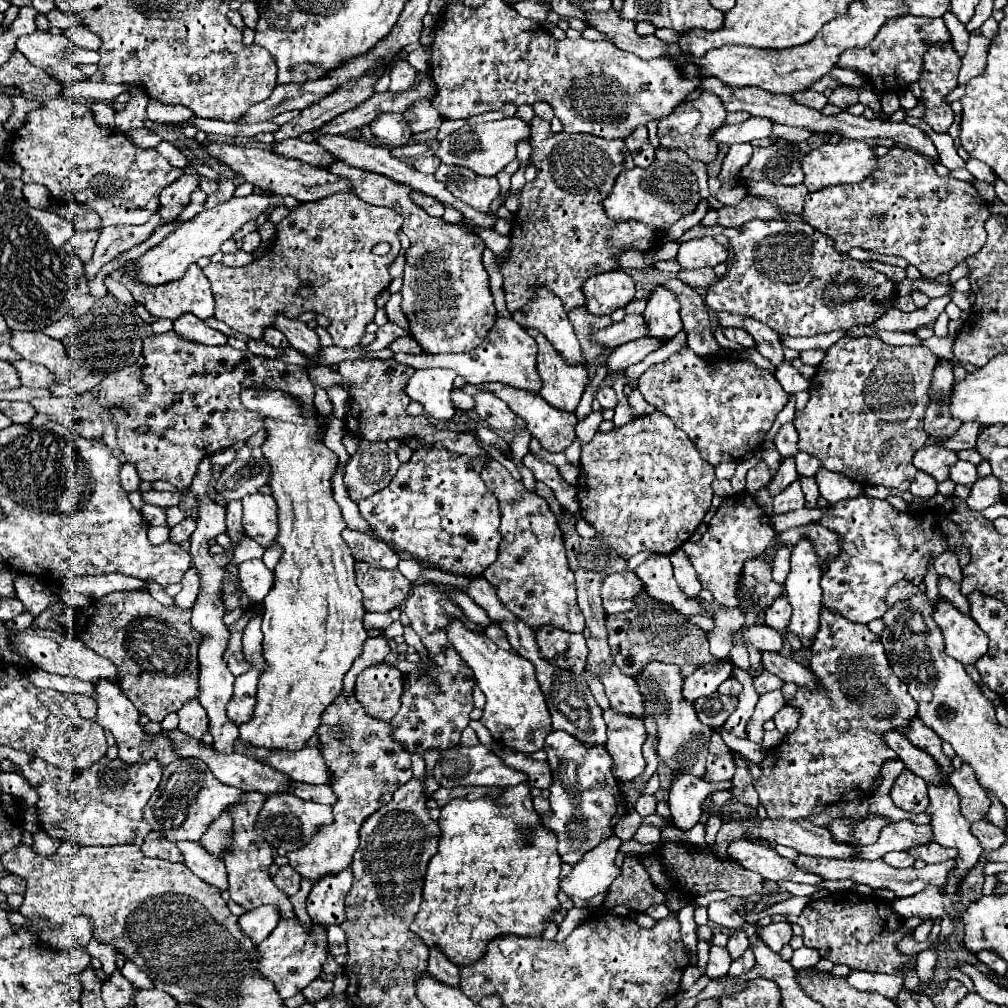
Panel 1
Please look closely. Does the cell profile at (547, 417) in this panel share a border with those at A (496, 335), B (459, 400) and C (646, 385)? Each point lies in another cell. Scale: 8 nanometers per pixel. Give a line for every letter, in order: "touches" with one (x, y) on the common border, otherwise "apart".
A: touches (505, 384)
B: touches (466, 393)
C: apart

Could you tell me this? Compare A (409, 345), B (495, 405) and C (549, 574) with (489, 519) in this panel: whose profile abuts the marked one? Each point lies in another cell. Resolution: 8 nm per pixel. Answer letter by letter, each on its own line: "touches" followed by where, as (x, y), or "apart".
A: apart
B: apart
C: touches (500, 512)

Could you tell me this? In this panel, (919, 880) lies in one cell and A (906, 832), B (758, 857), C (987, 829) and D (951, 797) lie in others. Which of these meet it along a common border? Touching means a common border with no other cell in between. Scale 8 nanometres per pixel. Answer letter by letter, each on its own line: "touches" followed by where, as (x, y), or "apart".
A: touches (869, 859)
B: touches (807, 871)
C: apart
D: touches (949, 873)

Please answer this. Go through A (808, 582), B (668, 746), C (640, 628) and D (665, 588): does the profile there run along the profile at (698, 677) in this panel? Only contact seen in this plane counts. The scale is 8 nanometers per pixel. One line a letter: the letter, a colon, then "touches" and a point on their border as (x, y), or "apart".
A: apart
B: touches (681, 693)
C: touches (714, 663)
D: apart

